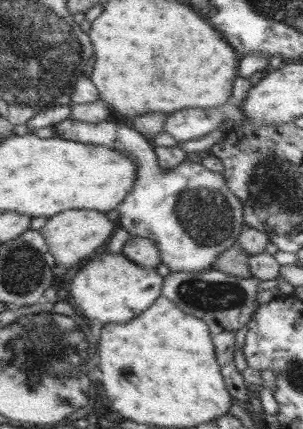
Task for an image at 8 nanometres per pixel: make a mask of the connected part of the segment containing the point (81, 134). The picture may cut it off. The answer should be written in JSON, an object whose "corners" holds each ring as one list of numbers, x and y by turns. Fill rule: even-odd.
{"corners":[[66,118,53,125,57,137,81,142,93,143,99,146,111,147,123,151,135,165,137,165,137,178,131,191,116,207,119,213,117,226,127,230,132,236,149,238,159,248,161,263,167,265,171,272,201,272,213,268,213,262,221,252,229,249,238,241,239,234,245,227,243,205,227,187,223,175,205,168,201,162,185,159,175,164,169,170,163,169,157,162,157,154,150,139,135,128,119,122,102,121,101,123,81,123,75,119]]}

